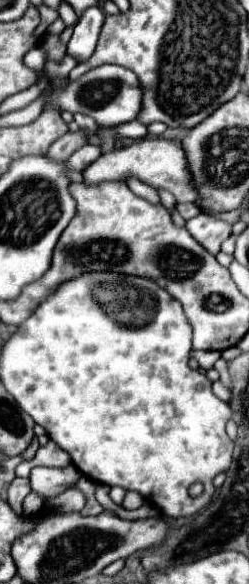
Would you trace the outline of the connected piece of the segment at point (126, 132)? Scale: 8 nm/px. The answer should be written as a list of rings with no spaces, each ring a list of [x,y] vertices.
[[[128,122],[128,124],[122,124],[120,128],[116,128],[116,134],[122,136],[122,138],[144,138],[148,132],[146,132],[146,126],[144,124],[136,124],[136,122]]]

